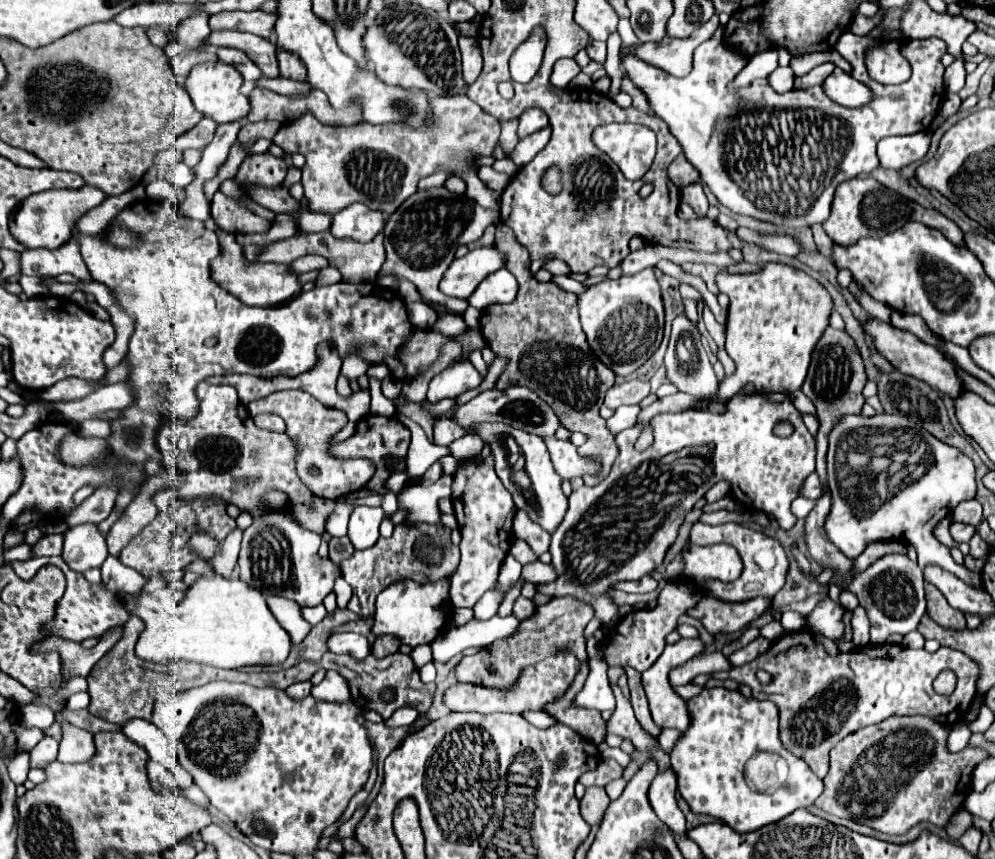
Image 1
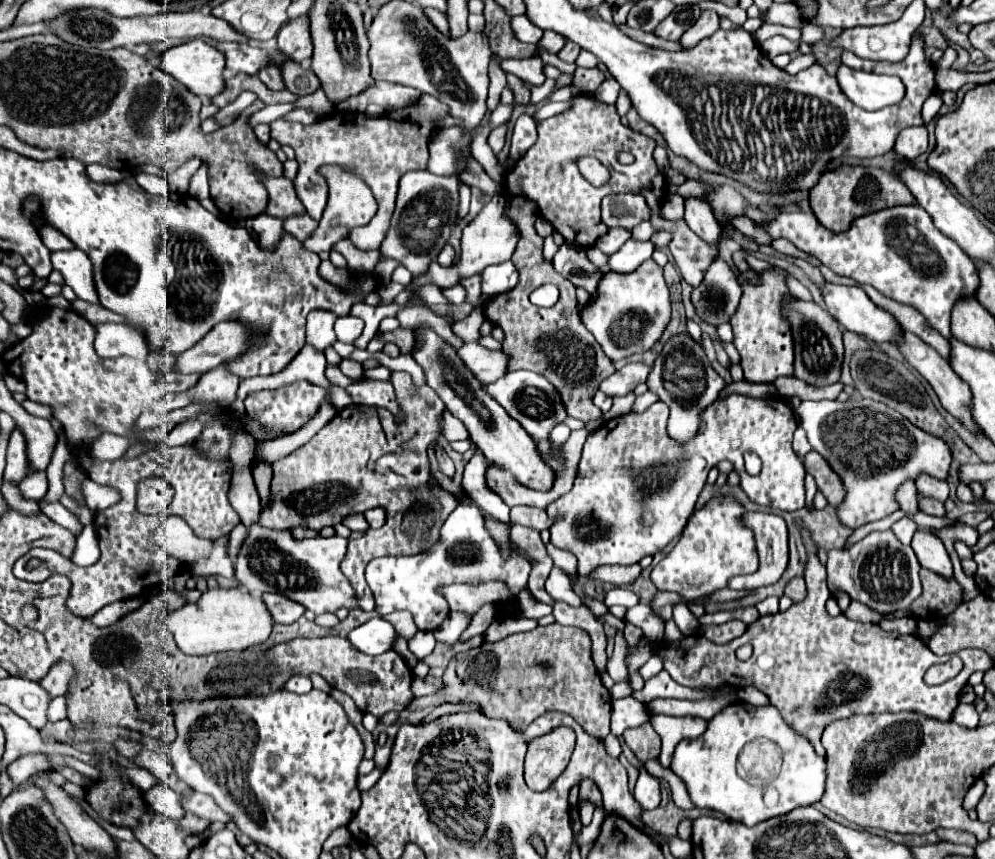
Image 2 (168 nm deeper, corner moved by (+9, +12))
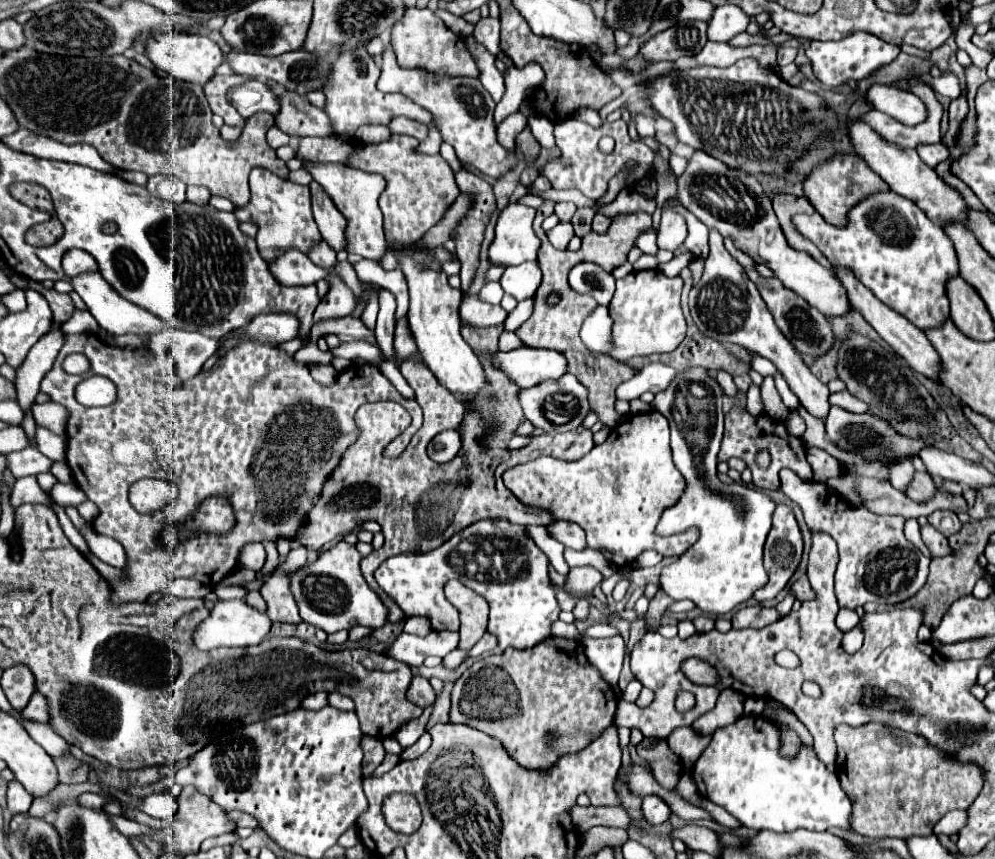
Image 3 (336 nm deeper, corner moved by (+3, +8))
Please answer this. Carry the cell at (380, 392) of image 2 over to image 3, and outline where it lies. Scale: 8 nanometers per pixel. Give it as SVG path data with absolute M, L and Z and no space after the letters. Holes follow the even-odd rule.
M92 333L66 335L66 343L64 343L64 347L60 349L60 353L58 353L58 357L56 357L56 361L54 361L54 367L44 375L42 385L40 385L40 391L48 393L48 395L52 397L52 401L64 405L64 407L70 411L68 429L66 429L66 439L68 439L66 461L68 461L68 465L70 465L70 469L72 469L72 477L74 477L74 481L78 483L78 487L80 487L80 489L86 493L86 497L88 497L92 503L96 503L96 507L98 507L98 515L96 515L96 519L92 521L92 529L94 529L98 535L106 535L106 537L116 539L116 541L124 547L124 551L126 551L128 567L126 567L124 571L126 571L128 579L126 579L126 581L110 581L110 587L112 587L112 603L120 605L120 603L130 603L130 601L146 601L152 593L164 591L164 589L170 585L170 581L172 581L172 579L178 579L178 577L190 577L190 579L200 581L202 585L214 587L214 585L218 585L226 575L230 575L232 571L236 571L236 567L240 565L240 551L242 551L244 545L248 545L248 543L262 543L262 541L272 541L272 543L276 543L276 541L282 539L282 537L288 539L290 543L296 541L298 529L302 529L302 527L304 527L304 521L308 521L308 509L316 503L318 493L322 493L324 481L328 481L328 473L332 473L332 469L336 467L336 461L340 459L340 453L344 453L344 449L346 449L352 441L356 441L356 437L359 435L357 425L354 423L354 415L356 415L356 411L358 411L360 405L370 403L370 401L396 401L396 403L400 403L400 405L410 413L412 423L408 425L408 429L406 429L404 433L400 433L400 435L384 449L384 455L386 455L386 457L398 459L398 457L402 455L402 451L408 447L412 435L414 435L414 433L420 429L420 425L422 425L422 409L420 409L420 405L418 405L416 401L406 401L406 399L392 387L392 383L390 383L386 377L380 377L380 375L382 375L382 373L380 373L380 369L378 369L376 365L370 365L370 363L364 363L364 365L350 365L346 371L342 371L342 373L338 375L338 379L336 379L334 385L324 387L324 385L316 383L316 381L310 377L308 367L306 367L304 363L298 363L290 353L286 353L286 351L282 351L282 349L278 349L278 347L270 347L270 345L240 343L240 345L236 345L236 349L230 349L230 351L228 351L212 369L200 371L196 377L192 377L192 381L186 383L186 381L180 381L180 379L176 377L176 365L172 365L172 357L156 357L156 355L154 355L150 349L146 349L146 347L140 347L140 349L134 349L134 351L130 351L130 349L120 349L120 347L112 347L112 345L106 345L106 343L98 341L98 337L92 335ZM70 353L82 353L82 355L86 355L88 361L90 361L90 371L84 373L84 375L68 375L68 373L62 369L62 361L64 361L66 355L70 355ZM90 375L104 375L104 377L108 377L108 379L116 385L118 397L116 397L116 401L114 401L112 405L108 405L108 407L84 407L84 405L80 405L80 403L76 401L76 397L74 397L76 385L78 385L82 379L90 377ZM144 477L170 481L170 483L174 485L174 489L176 489L174 503L170 503L168 507L164 507L164 509L158 511L156 515L142 515L142 513L138 513L138 511L130 505L130 501L128 501L128 489L130 489L130 485L132 485L134 481L138 481L138 479L144 479ZM216 493L222 495L222 497L226 497L226 499L230 499L232 505L234 505L234 509L236 509L238 525L234 527L234 531L232 531L230 535L200 535L200 537L194 535L192 541L186 541L184 545L178 545L176 551L172 551L172 553L168 551L168 553L166 553L166 549L158 545L158 539L156 539L156 537L158 537L168 525L172 525L174 521L180 521L180 523L182 523L182 521L186 519L188 513L194 513L194 511L196 511L196 507L198 507L198 503L200 503L202 499L206 499L206 497L210 497L210 495L216 495Z

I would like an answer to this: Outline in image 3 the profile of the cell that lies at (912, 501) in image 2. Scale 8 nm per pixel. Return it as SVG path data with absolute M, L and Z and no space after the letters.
M904 459L902 463L894 463L894 465L890 465L890 473L892 473L892 485L896 487L896 489L904 489L906 487L906 483L912 479L912 475L914 475L914 467L912 467L912 463L908 461L908 459Z

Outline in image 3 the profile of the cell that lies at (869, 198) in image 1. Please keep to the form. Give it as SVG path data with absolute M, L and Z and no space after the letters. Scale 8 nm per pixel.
M834 155L822 165L816 165L804 179L804 193L808 201L832 225L844 225L848 209L852 209L852 205L856 205L862 197L876 191L888 191L888 185L884 185L884 181L872 173L858 155Z

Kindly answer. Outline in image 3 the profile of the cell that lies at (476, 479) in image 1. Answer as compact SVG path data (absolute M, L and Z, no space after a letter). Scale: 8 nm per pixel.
M452 579L444 587L446 599L460 611L460 641L458 649L468 651L472 649L480 637L486 633L488 621L488 603L476 591L468 589L459 580Z

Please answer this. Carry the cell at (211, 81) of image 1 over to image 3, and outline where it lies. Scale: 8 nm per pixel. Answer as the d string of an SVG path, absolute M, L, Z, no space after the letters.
M168 29L166 33L148 37L146 55L162 71L174 75L180 81L190 81L190 83L198 83L198 85L204 85L208 79L212 79L212 75L216 73L216 67L222 63L222 51L214 41L210 41L204 35L184 33L178 29Z

